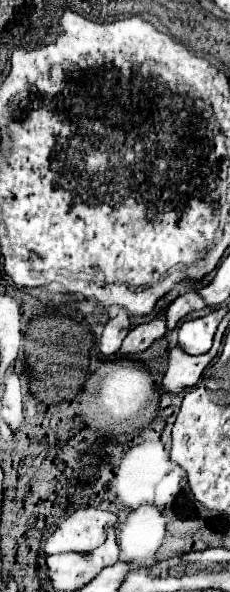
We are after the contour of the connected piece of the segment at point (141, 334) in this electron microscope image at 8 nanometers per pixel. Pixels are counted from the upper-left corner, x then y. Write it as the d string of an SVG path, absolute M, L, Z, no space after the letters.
M159 313L149 323L139 325L133 331L129 331L129 335L123 339L121 349L117 353L121 357L131 357L135 353L145 351L155 339L161 339L163 335L165 335L165 313Z

